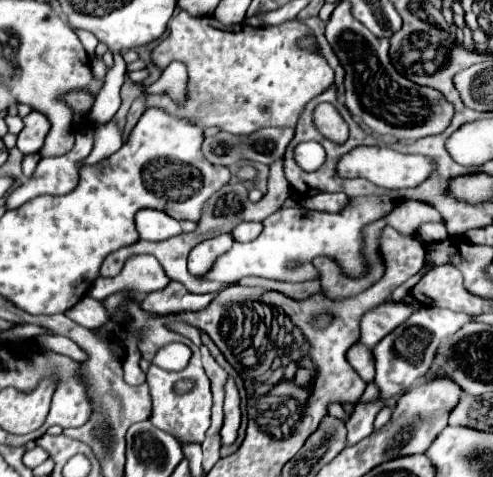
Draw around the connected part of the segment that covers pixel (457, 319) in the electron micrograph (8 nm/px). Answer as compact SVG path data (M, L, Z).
M423 307L417 309L403 325L395 327L387 337L383 337L373 347L373 359L375 359L375 383L381 391L381 397L391 397L399 393L401 389L409 389L417 379L421 379L433 361L437 345L451 333L455 333L461 325L469 323L471 317L465 313L453 313L447 309L437 307Z

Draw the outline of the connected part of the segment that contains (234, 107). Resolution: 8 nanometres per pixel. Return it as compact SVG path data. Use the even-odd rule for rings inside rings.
M179 11L167 25L167 37L151 51L151 63L165 69L171 61L181 61L187 67L187 103L179 107L167 103L167 97L163 95L149 95L145 107L159 107L171 115L179 113L179 117L199 127L217 127L219 131L239 137L247 137L265 127L295 127L303 105L333 83L333 69L327 65L325 57L297 47L297 41L305 35L311 35L311 29L301 21L285 21L275 27L249 27L243 23L223 27L215 17L191 17L187 11Z

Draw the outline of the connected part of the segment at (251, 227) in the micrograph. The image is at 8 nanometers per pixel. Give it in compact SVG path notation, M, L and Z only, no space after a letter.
M242 222L231 231L235 241L252 241L257 238L263 229L262 223L259 222Z

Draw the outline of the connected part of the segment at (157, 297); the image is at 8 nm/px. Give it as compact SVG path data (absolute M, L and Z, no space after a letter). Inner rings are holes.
M171 281L163 291L153 291L145 295L139 301L139 305L143 305L147 313L169 315L169 313L181 313L181 311L199 311L207 307L213 299L215 299L213 295L189 293L179 281Z

